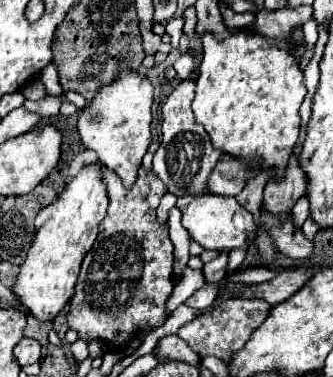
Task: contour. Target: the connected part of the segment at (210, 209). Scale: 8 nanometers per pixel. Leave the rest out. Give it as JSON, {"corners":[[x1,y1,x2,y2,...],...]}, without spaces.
{"corners":[[200,195,194,197,182,211,182,227,190,233,192,241,202,245,204,249,236,249,242,247,250,233,256,231,256,225,252,221,252,215,234,199,234,197,222,197,222,195]]}

